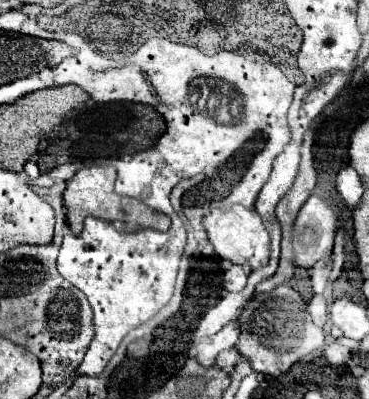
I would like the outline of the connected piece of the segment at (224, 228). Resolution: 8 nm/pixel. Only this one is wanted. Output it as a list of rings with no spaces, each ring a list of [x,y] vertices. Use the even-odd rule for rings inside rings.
[[[243,205],[215,209],[203,217],[203,225],[209,235],[209,241],[215,247],[215,253],[221,259],[229,259],[235,265],[245,265],[251,269],[259,269],[267,265],[271,253],[271,237],[255,209],[247,209]]]

